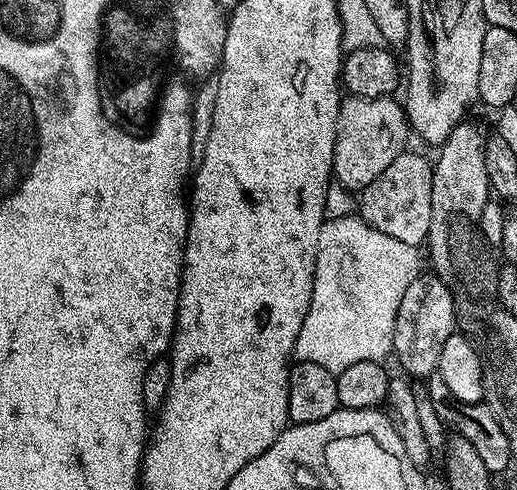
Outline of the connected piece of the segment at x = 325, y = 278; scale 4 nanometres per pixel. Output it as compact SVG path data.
M352 215L329 218L320 230L310 309L306 321L302 321L294 352L297 360L322 365L333 373L358 361L379 363L393 354L398 305L402 305L410 281L422 273L422 255L417 248L378 233L378 229Z

